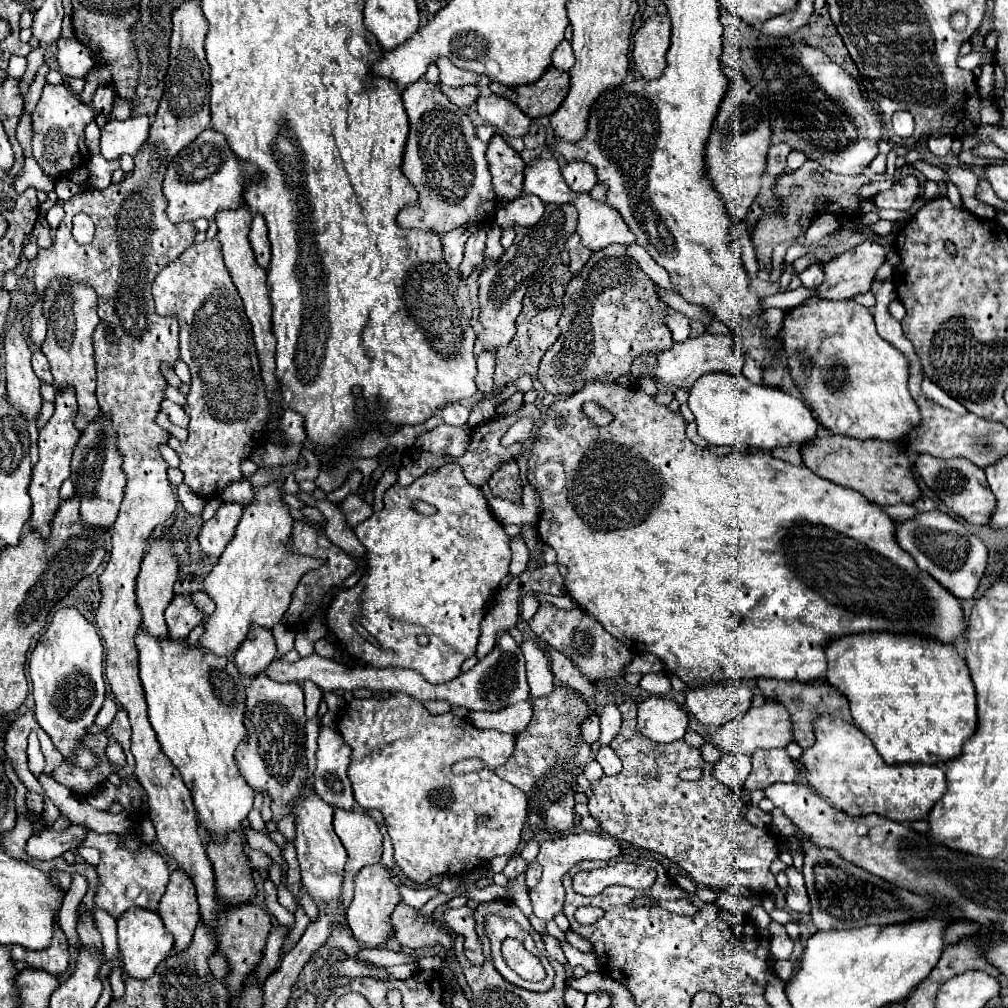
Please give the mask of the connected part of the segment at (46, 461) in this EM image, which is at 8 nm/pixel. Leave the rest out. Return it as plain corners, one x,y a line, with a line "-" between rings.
60,389
56,393
56,401
54,401
54,415
48,419
48,423
38,431
38,451
40,451
40,459
34,465
32,471
32,483
30,483
30,497
32,497
32,517
30,517
30,527
34,531
38,531
42,537
48,537
50,533
50,521
56,513
56,509
60,507
60,499
58,499
58,491
60,485
64,483
66,477
70,477
70,459
72,459
72,449
76,445
76,441
80,439
80,431
74,427
74,419
78,415
78,403
76,403
76,395
74,389

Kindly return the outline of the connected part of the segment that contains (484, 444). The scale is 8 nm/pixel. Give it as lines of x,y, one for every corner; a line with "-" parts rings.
524,403
524,405
522,405
514,415
504,415
504,417
500,417
500,419
492,419
492,421
488,421
488,423
480,425
478,429
472,431
468,451
466,451
462,457
454,459
456,463
460,463
460,467
462,467
464,475
466,475
466,479
468,479
472,485
476,485
476,487
486,485
488,479
492,477
492,471
494,471
494,469
498,469
504,461
516,459
516,455
522,453
522,445
520,445
520,443
514,443
514,445
510,445
510,447
502,447
502,445
500,445
502,435
510,429
510,425
514,425
514,423
516,423
518,419
522,419
522,417
530,417
530,419
534,419
534,421
540,421
542,415
540,415
540,411
538,411
536,405

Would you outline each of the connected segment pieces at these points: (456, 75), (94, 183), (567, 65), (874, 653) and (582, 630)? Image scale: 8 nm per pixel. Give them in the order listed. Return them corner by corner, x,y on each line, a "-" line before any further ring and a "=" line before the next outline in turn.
440,57
440,61
436,61
438,69
440,69
440,83
448,85
448,87
462,87
462,85
490,85
490,81
482,81
480,75
472,73
472,71
464,71
464,69
458,69
456,65
452,65
450,59
446,57
=
94,155
90,157
90,163
88,163
88,171
92,175
92,181
90,181
90,189
102,189
102,187
108,187
110,185
110,173
114,169
118,169
118,161
106,161
102,155
=
562,41
556,51
552,53
552,65
556,69
562,69
562,71
570,71
572,65
574,65
574,51
572,51
572,45
568,41
=
852,633
852,635
844,635
844,637
836,637
830,639
826,645
826,661
828,661
828,673
826,673
826,681
834,687
840,689
840,693
844,693
844,697
850,703
850,711
852,717
856,721
856,725
862,729
862,733
866,737
870,737
870,741
874,743
876,751
882,755
882,759
888,765
894,763
926,763
926,765
944,765
946,761
958,757
958,753
962,751
964,741
968,741
968,737
974,735
976,731
976,693
974,693
974,683
970,679
970,671
966,667
966,661
958,655
958,651
954,649
954,645
950,643
940,643
936,639
928,639
928,637
918,637
918,635
900,635
900,633
=
540,603
540,611
528,625
538,635
540,641
564,653
580,669
580,673
594,683
602,679
624,677
624,667
632,661
632,653
628,651
628,647
624,647
622,641
618,641
608,631
604,631
604,627
594,617
590,617
578,607
572,611
564,611
556,609
550,603

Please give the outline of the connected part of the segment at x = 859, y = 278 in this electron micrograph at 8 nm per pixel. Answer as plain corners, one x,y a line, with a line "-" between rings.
866,241
866,243
858,245
856,249
844,253
844,255
838,255
832,261
824,263
822,265
824,281
816,287
814,297
818,297
818,299
834,299
836,301
836,299
852,299
858,293
870,291
870,285
872,285
872,279
874,279
878,267
886,261
886,253
888,253
886,247
882,247
878,243
872,243
872,241

